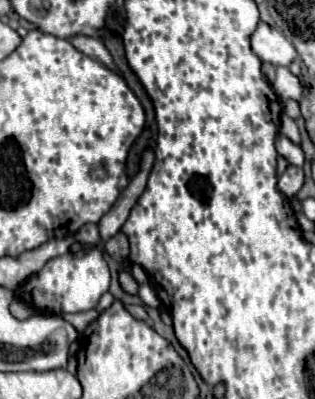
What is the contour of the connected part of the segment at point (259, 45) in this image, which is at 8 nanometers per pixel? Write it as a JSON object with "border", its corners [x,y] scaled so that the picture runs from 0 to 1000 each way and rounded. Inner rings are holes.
{"border":[[[819,55],[819,70],[794,90],[800,130],[832,150],[857,155],[870,165],[921,165],[933,145],[946,145],[940,120],[927,105],[870,65],[851,65],[844,55]]]}

